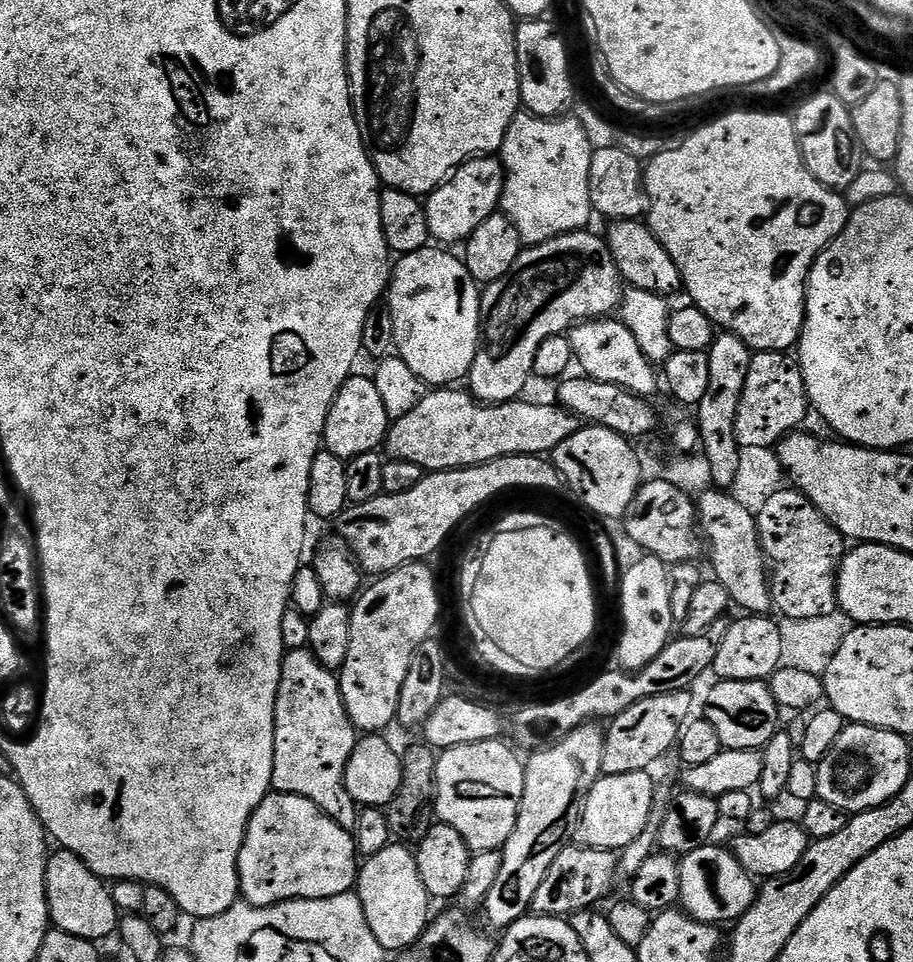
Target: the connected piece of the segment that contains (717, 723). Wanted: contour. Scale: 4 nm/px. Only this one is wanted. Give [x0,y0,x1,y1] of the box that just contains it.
[702,680,782,750]

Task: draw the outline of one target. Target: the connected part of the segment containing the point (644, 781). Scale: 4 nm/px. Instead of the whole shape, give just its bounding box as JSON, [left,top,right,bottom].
[574,772,657,852]

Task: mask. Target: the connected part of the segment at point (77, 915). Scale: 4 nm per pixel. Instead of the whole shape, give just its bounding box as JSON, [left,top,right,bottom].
[46,850,121,942]

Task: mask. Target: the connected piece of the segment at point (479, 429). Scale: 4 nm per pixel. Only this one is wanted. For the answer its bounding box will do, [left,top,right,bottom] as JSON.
[386,386,582,473]

